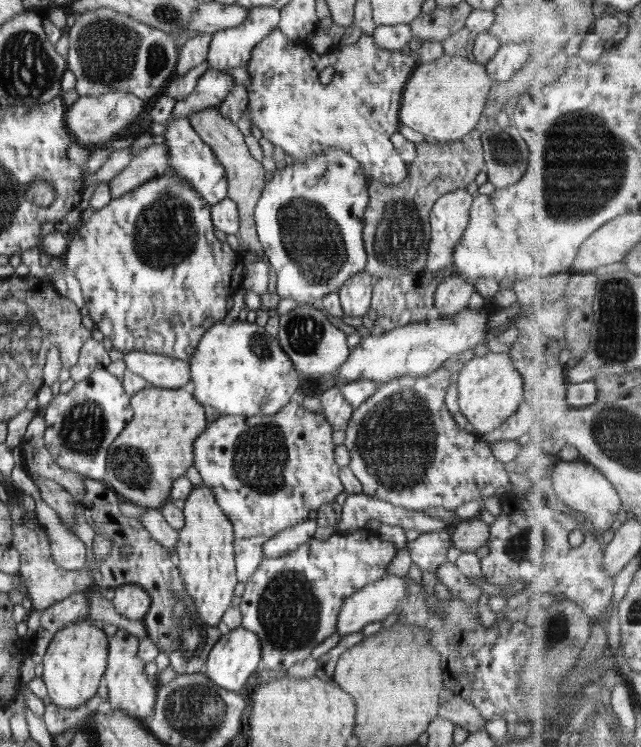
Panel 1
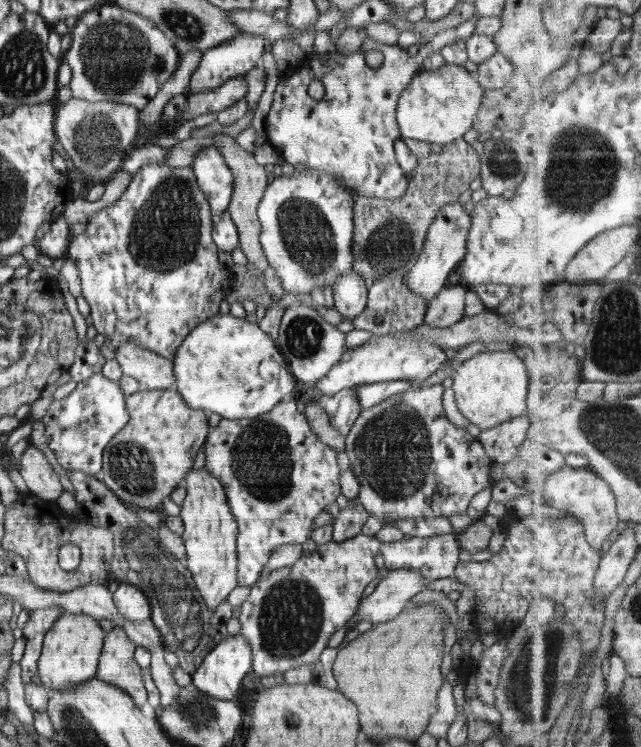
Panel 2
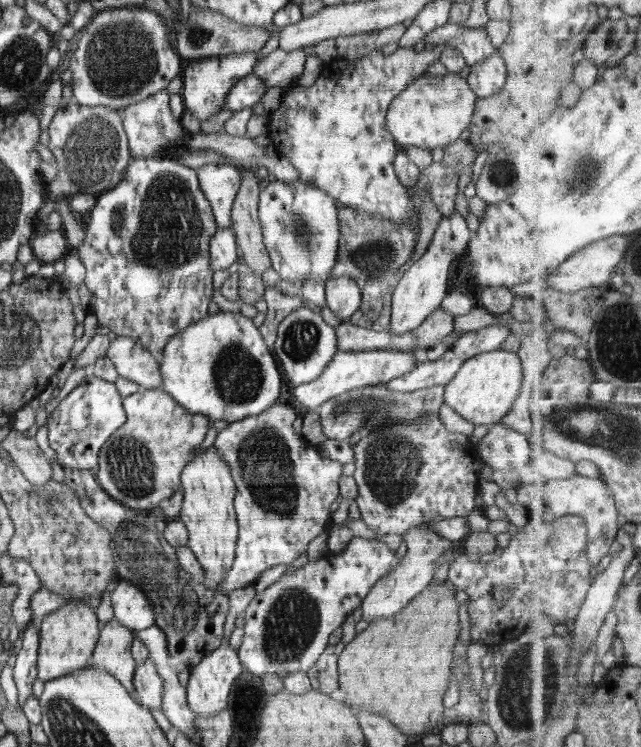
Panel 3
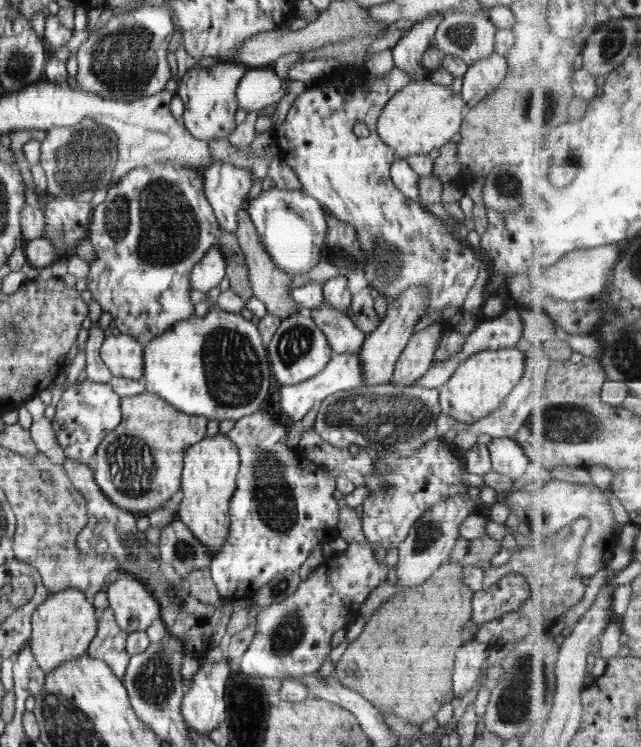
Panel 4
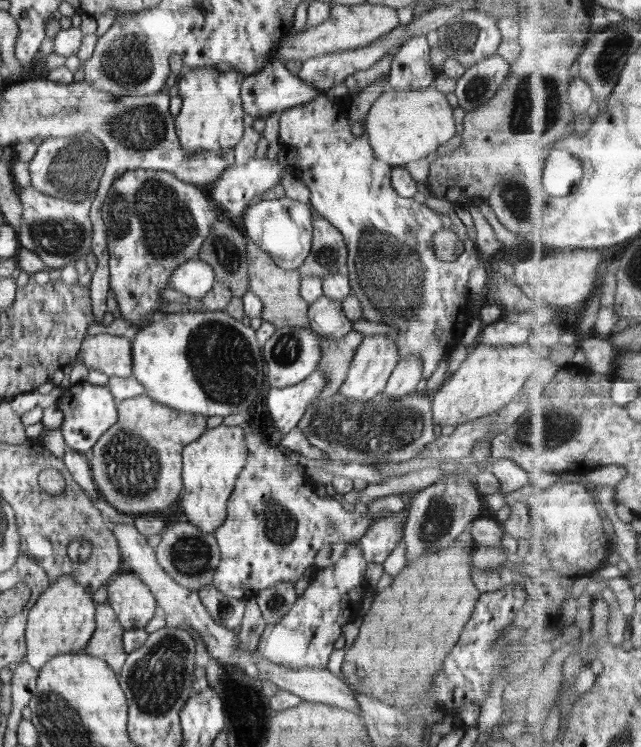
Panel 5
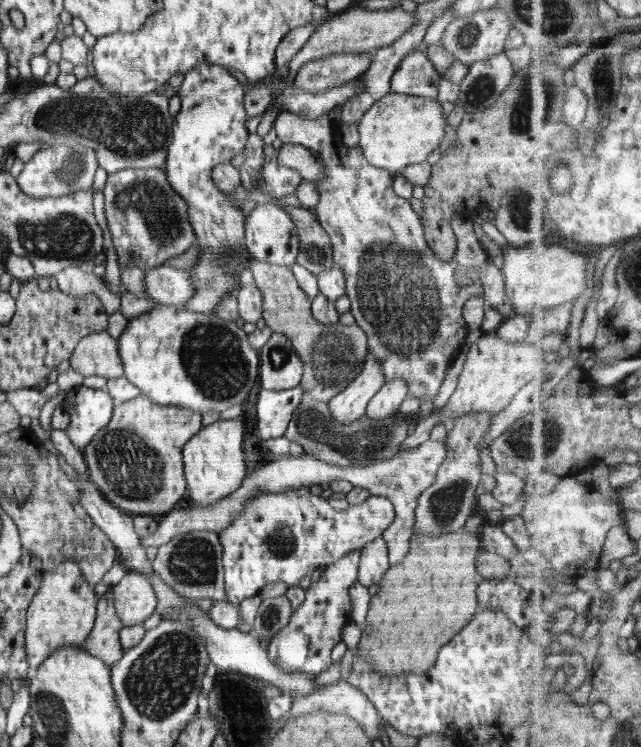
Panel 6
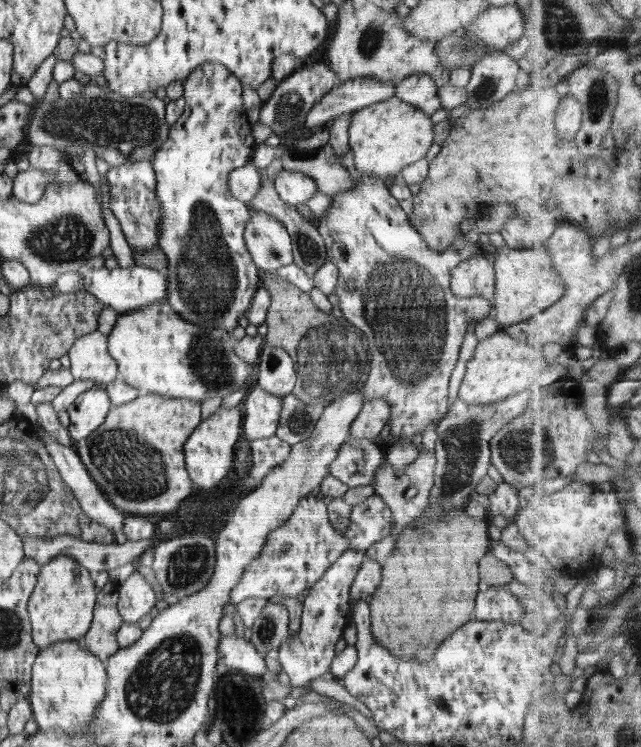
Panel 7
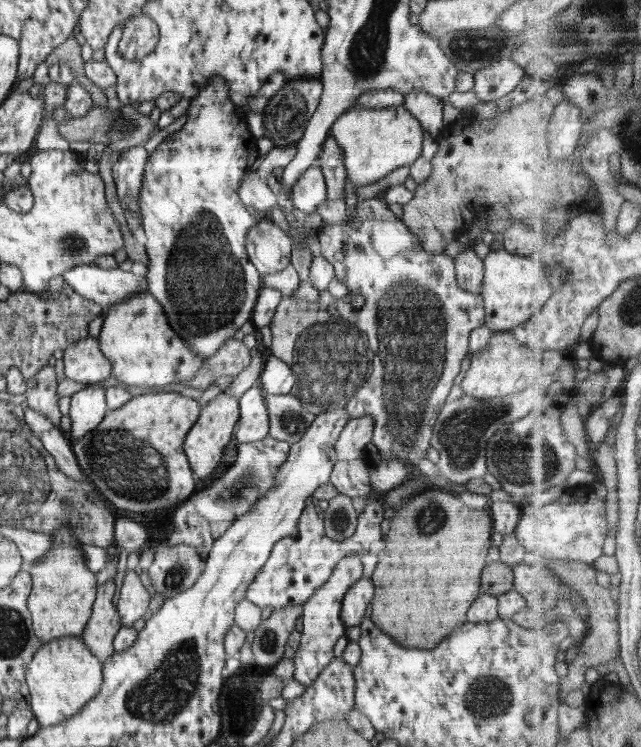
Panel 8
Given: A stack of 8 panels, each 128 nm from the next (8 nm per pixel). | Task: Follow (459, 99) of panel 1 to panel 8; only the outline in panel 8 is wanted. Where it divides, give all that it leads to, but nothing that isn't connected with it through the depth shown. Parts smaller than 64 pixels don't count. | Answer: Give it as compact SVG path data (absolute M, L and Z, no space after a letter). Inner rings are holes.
M404 105L382 109L354 106L340 115L329 134L344 153L345 171L355 187L374 184L394 170L409 166L422 157L423 128Z

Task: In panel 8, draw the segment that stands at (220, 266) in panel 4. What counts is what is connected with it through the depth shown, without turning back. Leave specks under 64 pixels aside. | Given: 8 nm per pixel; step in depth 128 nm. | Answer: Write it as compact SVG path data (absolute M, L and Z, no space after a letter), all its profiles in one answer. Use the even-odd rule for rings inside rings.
M94 264L80 265L61 275L74 293L99 304L104 312L117 302L134 298L134 294L148 292L145 275L138 277L119 267L102 269Z

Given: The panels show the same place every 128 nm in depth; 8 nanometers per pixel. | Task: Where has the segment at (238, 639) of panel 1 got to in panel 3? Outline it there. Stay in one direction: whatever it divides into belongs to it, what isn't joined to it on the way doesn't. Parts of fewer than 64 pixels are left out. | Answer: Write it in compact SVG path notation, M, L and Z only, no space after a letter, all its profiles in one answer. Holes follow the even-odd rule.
M224 643L193 666L190 670L186 689L186 702L190 710L197 716L216 716L228 706L228 694L234 680L242 674L244 666L241 665L237 649Z

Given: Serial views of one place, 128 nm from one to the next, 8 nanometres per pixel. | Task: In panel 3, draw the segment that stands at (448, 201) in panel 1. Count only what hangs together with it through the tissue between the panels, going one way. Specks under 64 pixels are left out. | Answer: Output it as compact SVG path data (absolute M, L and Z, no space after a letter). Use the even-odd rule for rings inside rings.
M454 210L443 215L426 252L395 283L391 296L392 314L390 324L387 326L387 330L391 334L400 336L405 332L415 330L424 322L424 319L440 308L441 302L449 292L448 274L450 274L450 266L455 266L458 260L465 257L469 240L470 230L466 225L466 219L460 213Z

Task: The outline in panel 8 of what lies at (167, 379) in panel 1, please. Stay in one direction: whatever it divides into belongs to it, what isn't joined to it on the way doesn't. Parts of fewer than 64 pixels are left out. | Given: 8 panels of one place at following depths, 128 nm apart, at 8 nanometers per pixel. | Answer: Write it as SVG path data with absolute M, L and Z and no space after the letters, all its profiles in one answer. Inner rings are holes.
M86 337L70 345L63 354L66 378L97 386L112 375L110 361L102 354L97 337Z

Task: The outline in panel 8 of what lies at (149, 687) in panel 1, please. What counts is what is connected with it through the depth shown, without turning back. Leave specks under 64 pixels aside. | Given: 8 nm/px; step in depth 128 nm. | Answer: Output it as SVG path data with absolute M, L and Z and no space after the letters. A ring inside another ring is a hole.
M112 582L97 587L92 614L80 637L102 663L115 653L113 640L123 627L117 606L114 605L114 596L116 592Z

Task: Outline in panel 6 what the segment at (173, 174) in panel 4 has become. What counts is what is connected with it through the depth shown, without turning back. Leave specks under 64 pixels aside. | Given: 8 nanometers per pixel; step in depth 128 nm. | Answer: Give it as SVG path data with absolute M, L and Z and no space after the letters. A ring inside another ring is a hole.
M124 169L109 174L103 194L107 225L116 254L119 256L120 269L126 265L134 265L146 272L162 264L168 264L170 258L177 257L194 246L196 237L188 218L186 203L176 190L172 190L164 169Z

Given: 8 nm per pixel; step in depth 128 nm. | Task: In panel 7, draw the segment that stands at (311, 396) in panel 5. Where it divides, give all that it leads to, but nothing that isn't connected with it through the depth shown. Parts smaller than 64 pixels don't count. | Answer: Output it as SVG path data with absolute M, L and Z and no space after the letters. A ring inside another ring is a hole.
M260 386L250 388L240 408L244 419L243 432L248 441L275 435L283 398L266 392Z

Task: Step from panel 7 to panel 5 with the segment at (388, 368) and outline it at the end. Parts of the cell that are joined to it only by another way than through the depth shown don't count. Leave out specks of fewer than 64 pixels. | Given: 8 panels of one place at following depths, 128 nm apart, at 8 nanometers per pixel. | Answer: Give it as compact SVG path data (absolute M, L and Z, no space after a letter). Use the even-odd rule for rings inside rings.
M324 93L310 102L283 110L279 114L278 140L298 154L298 162L294 168L301 182L310 189L309 202L312 210L342 233L347 244L346 264L350 288L360 300L363 319L368 322L387 322L392 328L396 328L398 332L395 344L399 359L417 354L421 358L422 378L426 380L434 374L442 356L459 342L469 321L468 277L476 266L486 268L486 260L478 255L477 245L470 240L466 226L455 211L439 213L413 198L402 197L393 189L392 167L374 155L365 132L365 119L362 122L364 133L361 137L350 132L349 103L348 99L334 103ZM442 228L453 230L465 247L452 262L440 261L433 249L432 236Z

